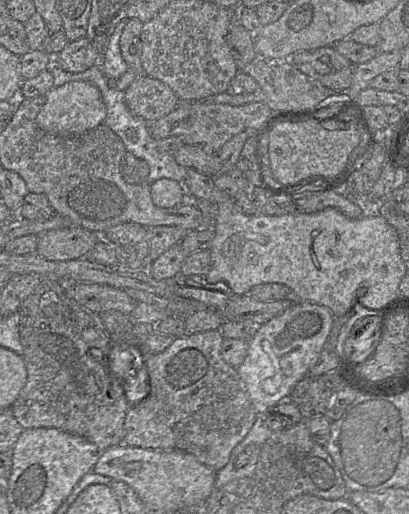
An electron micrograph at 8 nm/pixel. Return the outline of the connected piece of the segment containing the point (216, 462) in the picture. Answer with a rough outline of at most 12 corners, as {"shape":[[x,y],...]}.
{"shape":[[219,330],[136,356],[123,445],[226,466],[257,413]]}

